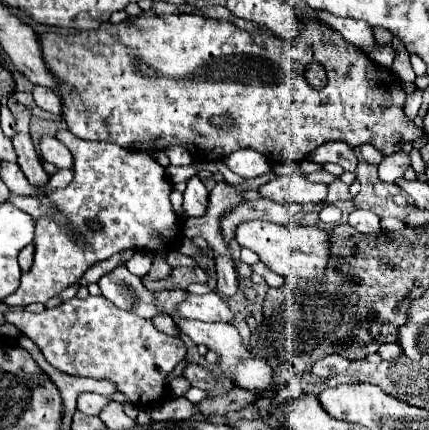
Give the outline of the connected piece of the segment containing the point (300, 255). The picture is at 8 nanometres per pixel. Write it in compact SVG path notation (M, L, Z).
M251 220L251 222L241 222L237 226L235 240L239 242L241 248L253 250L265 266L269 266L273 272L291 278L315 278L323 280L323 272L327 266L329 258L329 232L311 228L311 226L279 226L273 222L265 220Z

